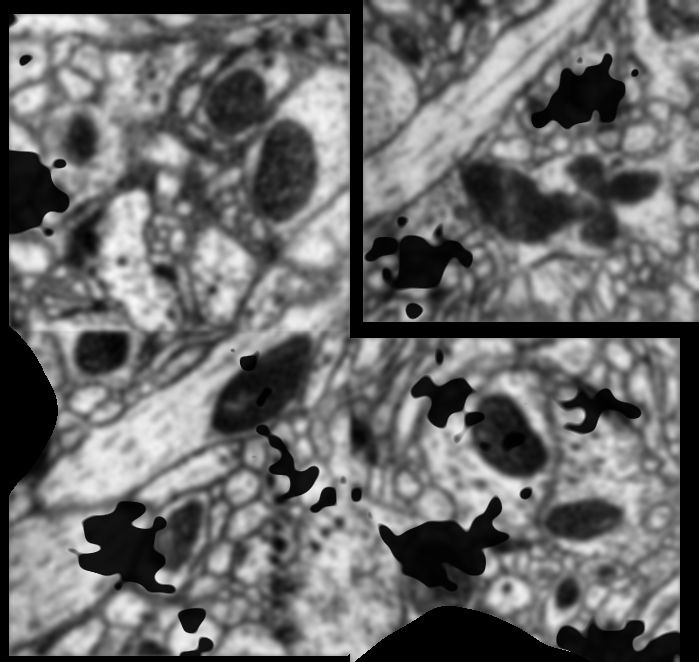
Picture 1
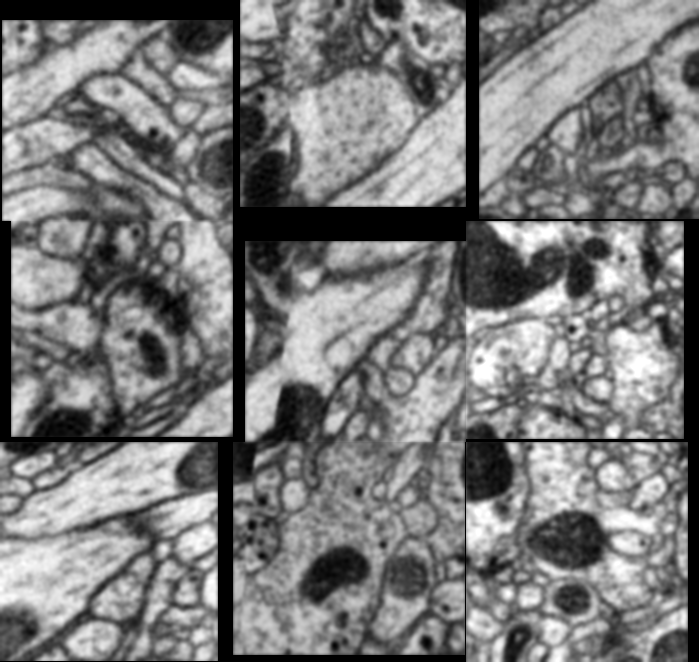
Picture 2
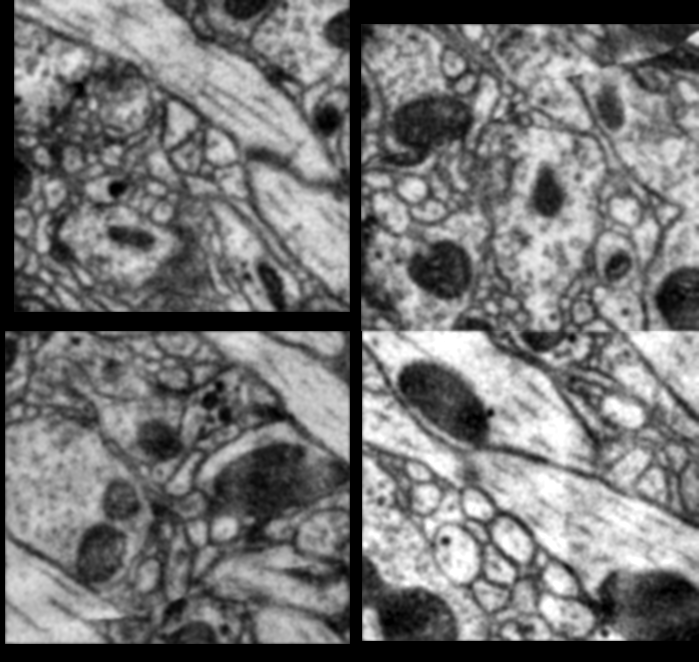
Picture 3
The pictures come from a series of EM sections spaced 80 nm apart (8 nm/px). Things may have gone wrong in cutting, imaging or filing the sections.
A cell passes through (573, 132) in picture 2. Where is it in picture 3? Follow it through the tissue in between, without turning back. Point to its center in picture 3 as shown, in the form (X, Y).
(180, 122)

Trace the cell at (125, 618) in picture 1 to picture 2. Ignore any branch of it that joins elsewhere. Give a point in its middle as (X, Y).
(95, 642)

